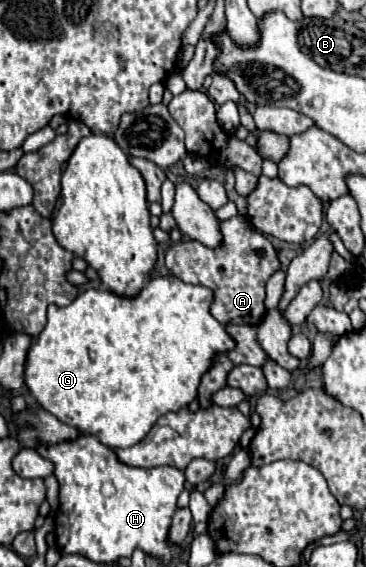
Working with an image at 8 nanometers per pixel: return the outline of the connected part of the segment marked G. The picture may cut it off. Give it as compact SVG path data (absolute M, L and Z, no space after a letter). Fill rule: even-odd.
M156 276L156 278L150 278L146 282L146 286L136 296L120 296L120 294L116 294L112 290L106 290L106 288L102 288L102 290L88 288L72 304L68 304L64 308L60 308L56 304L50 304L48 306L48 324L42 330L42 334L38 336L36 344L28 352L26 386L28 386L30 396L36 398L38 404L44 410L48 410L50 414L54 414L60 422L96 436L102 444L106 444L110 448L128 448L128 446L138 444L140 440L144 440L144 436L150 432L152 424L160 416L164 416L166 412L178 412L178 408L186 408L190 402L196 400L198 380L202 378L202 372L206 372L206 368L210 368L210 360L214 360L214 352L230 352L234 348L234 340L226 332L226 326L222 322L214 320L214 316L210 314L212 300L214 300L214 294L206 286L184 284L176 276Z

